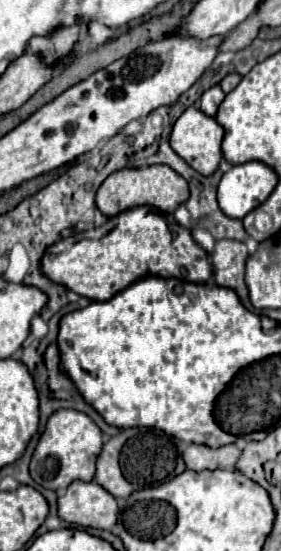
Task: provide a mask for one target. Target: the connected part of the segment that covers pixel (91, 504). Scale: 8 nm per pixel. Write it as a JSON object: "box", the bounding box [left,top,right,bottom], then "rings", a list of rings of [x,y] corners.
{"box":[58,481,118,529],"rings":[[[96,481],[72,483],[58,499],[58,515],[78,527],[112,529],[118,523],[118,501]]]}

